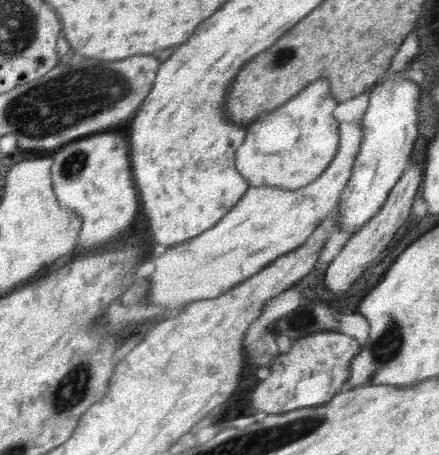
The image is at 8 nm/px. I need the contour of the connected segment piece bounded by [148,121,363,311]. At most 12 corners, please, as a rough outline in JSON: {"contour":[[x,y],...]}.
{"contour":[[363,127],[326,172],[251,187],[192,242],[152,258],[148,304],[220,297],[298,249],[338,206]]}

